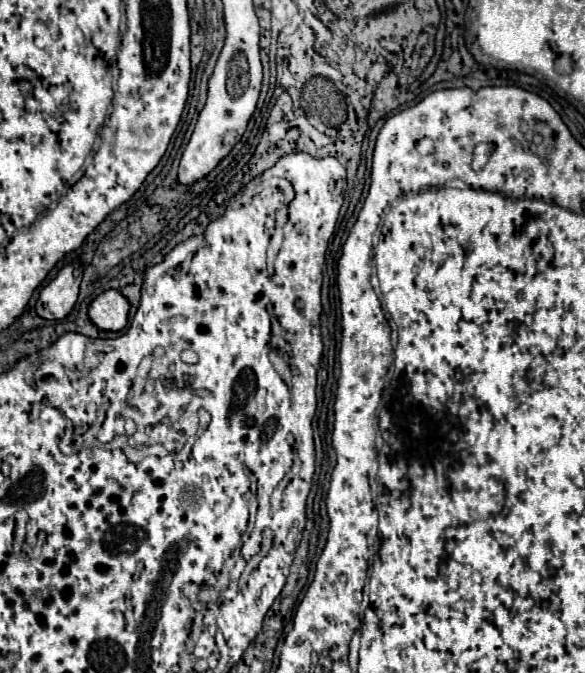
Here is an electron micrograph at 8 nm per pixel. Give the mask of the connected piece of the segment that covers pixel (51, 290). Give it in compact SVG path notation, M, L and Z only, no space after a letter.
M67 264L59 270L55 280L51 280L41 292L35 304L35 312L45 320L61 320L65 318L77 300L79 294L79 266Z

